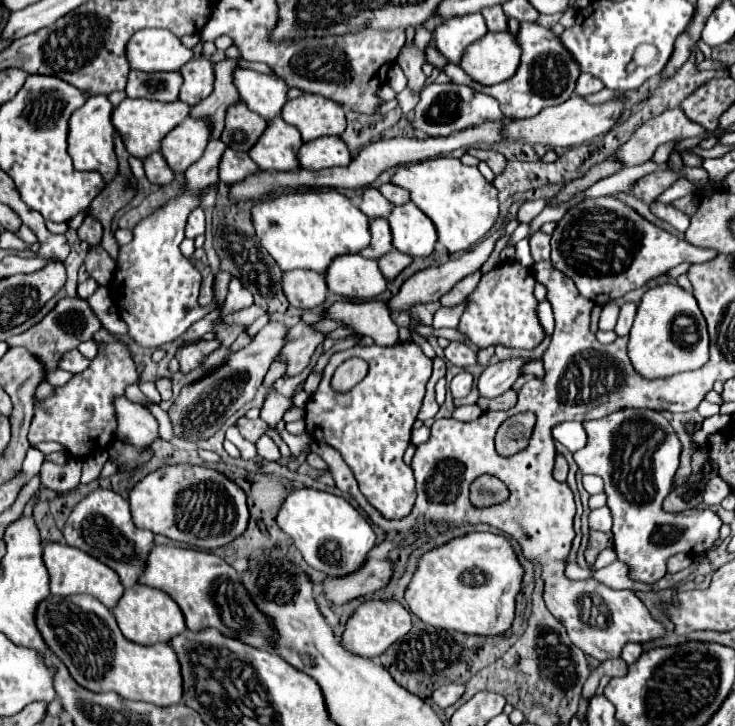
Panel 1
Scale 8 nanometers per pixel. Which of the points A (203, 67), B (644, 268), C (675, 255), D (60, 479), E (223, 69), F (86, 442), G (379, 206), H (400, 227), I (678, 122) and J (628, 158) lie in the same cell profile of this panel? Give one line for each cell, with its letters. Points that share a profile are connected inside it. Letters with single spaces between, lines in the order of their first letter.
A
B C
D
E
F
G
H
I J

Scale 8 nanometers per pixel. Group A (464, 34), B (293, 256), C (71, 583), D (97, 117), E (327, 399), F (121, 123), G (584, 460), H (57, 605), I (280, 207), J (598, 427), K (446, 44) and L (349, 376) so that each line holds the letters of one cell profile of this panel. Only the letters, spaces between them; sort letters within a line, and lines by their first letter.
A K
B I
C
D
E
F
G J
H
L

